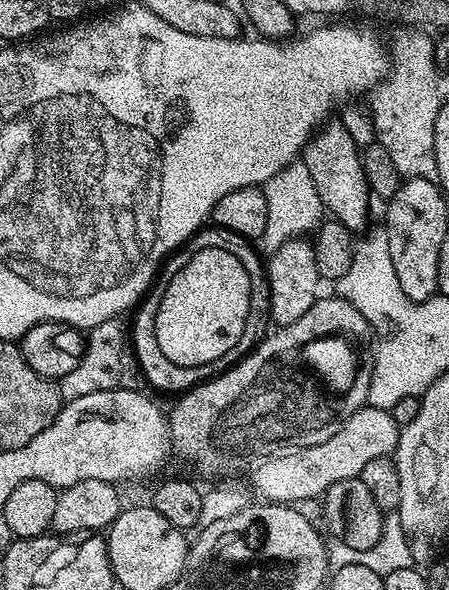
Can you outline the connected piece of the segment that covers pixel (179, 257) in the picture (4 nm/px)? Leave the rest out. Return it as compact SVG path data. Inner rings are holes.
M202 227L185 242L183 247L174 249L161 262L156 275L153 277L153 281L149 285L149 288L145 290L145 296L141 298L139 304L136 306L136 313L137 318L134 319L133 325L131 321L131 350L137 357L138 365L142 369L146 382L150 386L154 385L155 388L162 389L165 393L180 395L186 389L194 389L196 385L203 384L209 378L216 377L219 373L227 372L232 365L236 365L238 361L242 361L247 353L252 353L258 340L266 336L267 328L265 329L265 324L269 325L271 321L269 274L266 262L259 252L258 246L250 238L241 237L238 233L231 232L230 229ZM204 249L227 251L227 255L235 255L235 259L245 257L245 253L249 253L249 257L253 257L255 271L247 273L247 279L249 280L249 310L247 311L247 319L245 320L245 336L239 339L239 343L235 343L235 347L231 351L227 351L227 355L215 359L210 365L180 365L179 363L171 363L171 359L167 359L167 355L163 355L163 351L159 351L159 339L155 339L155 315L159 311L161 294L169 286L171 279L175 279L175 275L179 275L179 271L183 271L183 267L193 258L193 254Z

